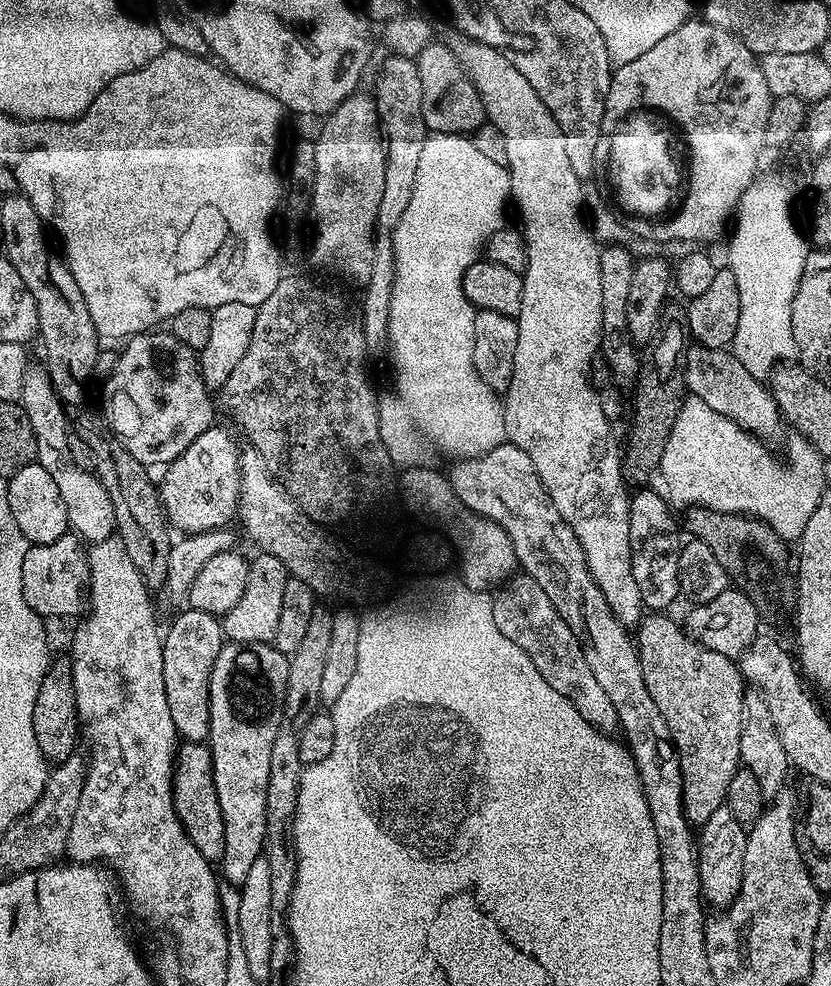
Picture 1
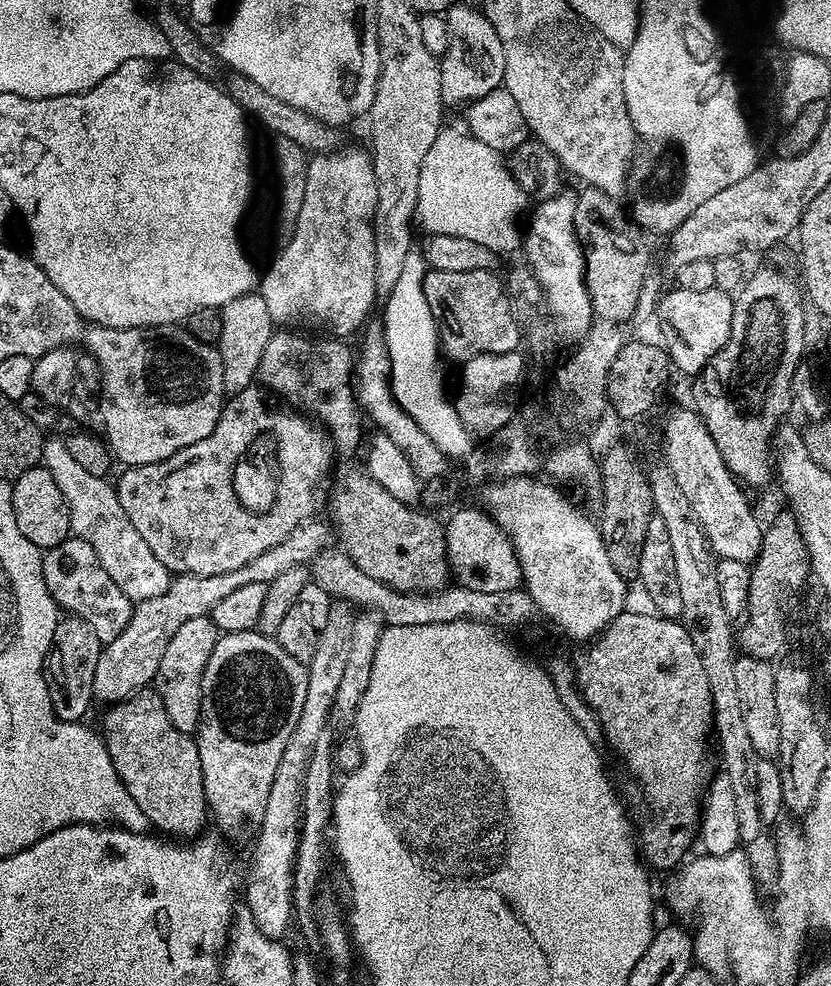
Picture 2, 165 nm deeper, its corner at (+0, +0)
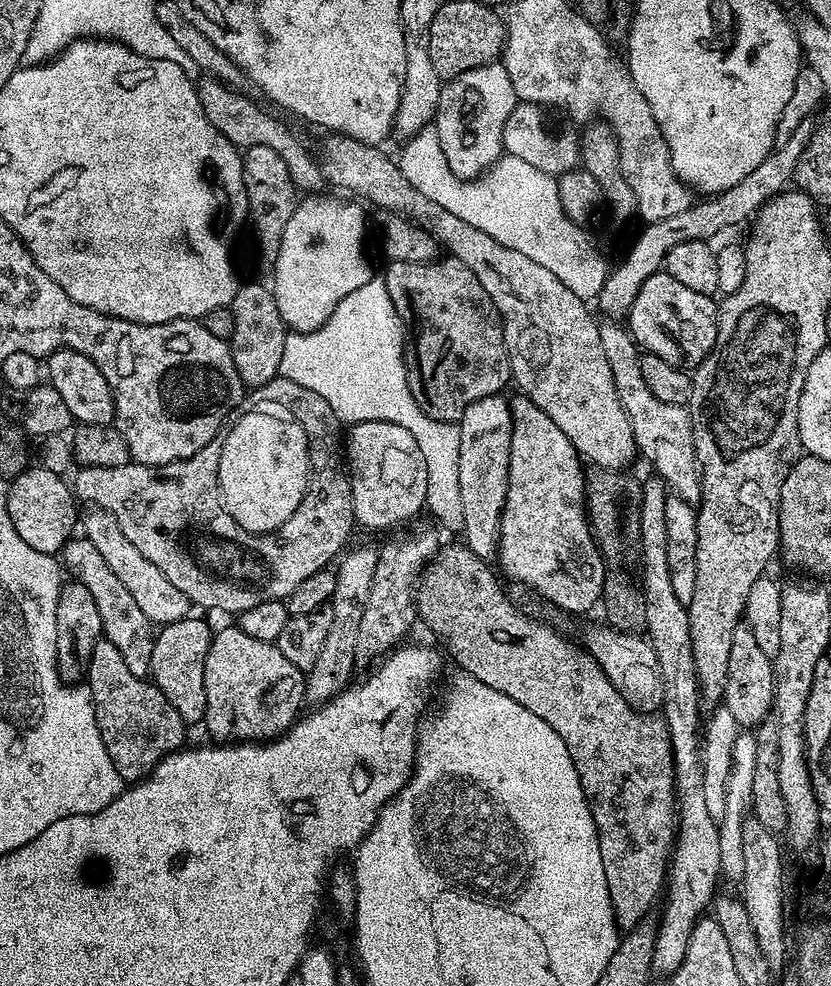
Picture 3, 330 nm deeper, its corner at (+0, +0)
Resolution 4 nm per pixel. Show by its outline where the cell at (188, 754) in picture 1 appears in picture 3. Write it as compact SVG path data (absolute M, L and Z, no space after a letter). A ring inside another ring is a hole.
M102 638L94 646L86 673L86 687L92 695L102 742L121 781L139 782L145 779L165 756L185 747L186 725L178 710L166 702L166 694L162 694L151 679L130 674L114 642Z

